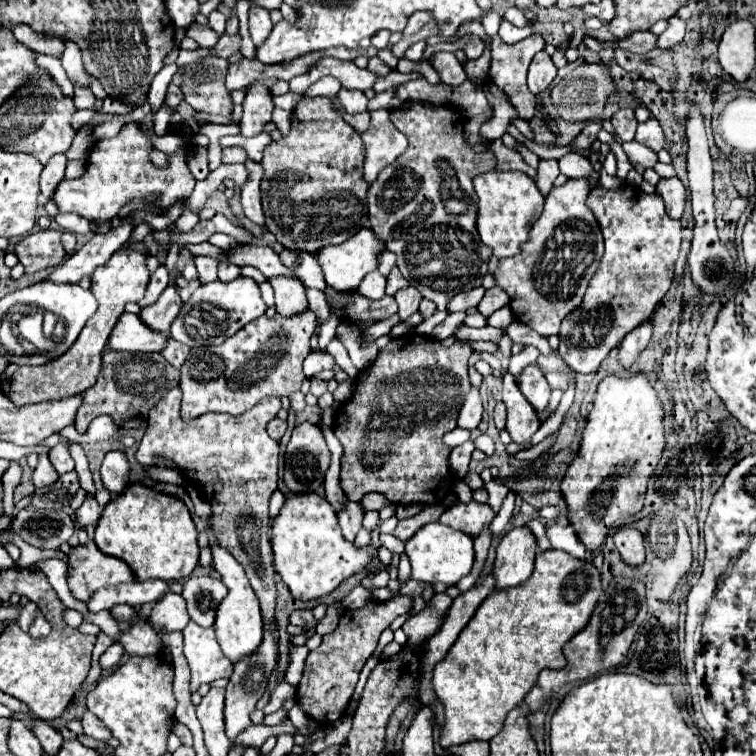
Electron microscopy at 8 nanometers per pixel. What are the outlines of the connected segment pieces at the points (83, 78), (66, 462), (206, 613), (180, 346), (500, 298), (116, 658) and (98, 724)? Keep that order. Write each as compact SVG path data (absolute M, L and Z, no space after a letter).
M44 31L44 33L36 33L36 35L38 35L38 37L44 37L44 39L60 39L60 41L64 43L62 67L66 69L70 81L88 87L88 75L86 75L84 65L82 65L82 53L80 53L80 47L78 47L78 45L72 45L72 41L64 41L64 37L52 37L52 33L48 33L48 31Z
M66 445L52 447L52 451L50 451L48 457L50 457L50 463L54 465L54 469L58 471L58 475L64 475L64 473L68 473L68 471L74 469L74 461L72 461Z
M200 575L188 577L182 587L182 597L186 599L190 619L202 627L212 627L216 619L216 609L226 597L224 583L210 575Z
M172 339L172 341L168 341L168 345L166 345L166 349L162 351L162 355L166 357L166 361L168 361L170 365L174 365L176 369L180 369L182 363L184 363L184 359L188 357L188 351L190 351L188 345Z
M492 287L486 291L486 295L482 297L480 305L478 305L478 311L484 315L484 317L490 317L494 311L498 311L500 307L508 305L508 293L504 293L504 289L500 287Z
M112 643L112 645L102 653L102 657L100 657L100 667L102 667L104 671L114 669L114 667L120 663L122 653L124 653L124 647L120 647L118 643Z
M86 711L80 723L82 723L86 735L90 735L90 737L94 737L94 739L98 739L98 741L108 741L108 739L112 739L110 729L108 729L108 727L106 727L94 713Z

